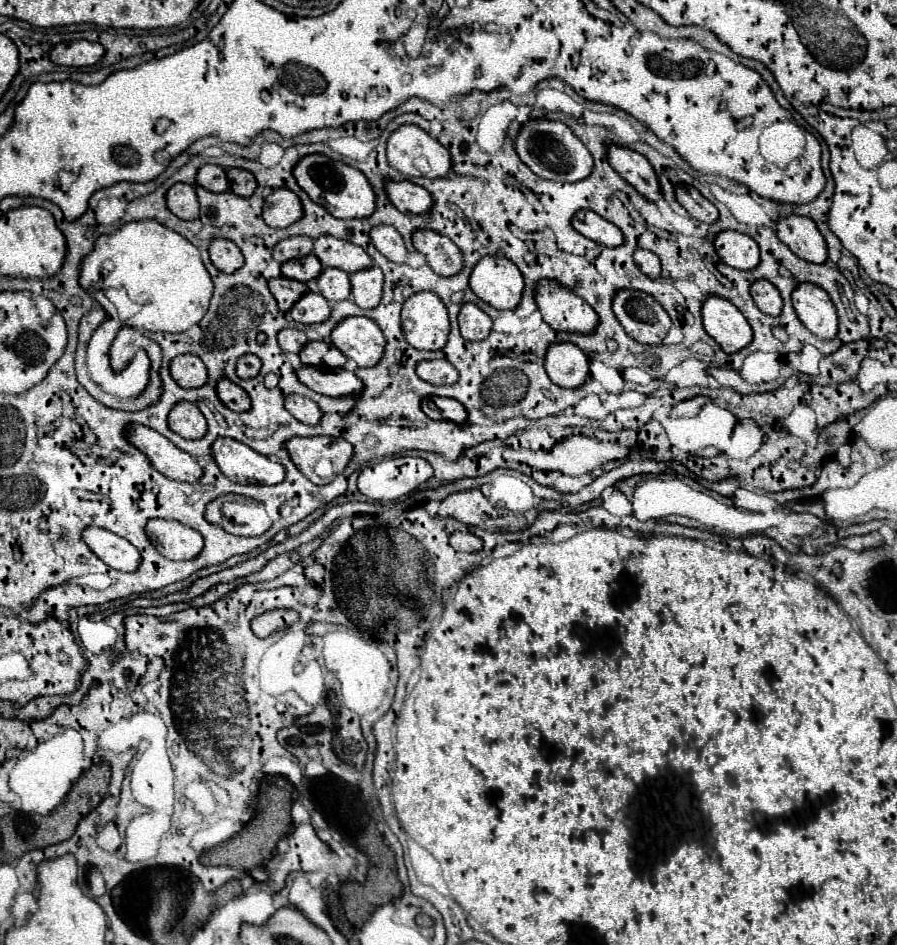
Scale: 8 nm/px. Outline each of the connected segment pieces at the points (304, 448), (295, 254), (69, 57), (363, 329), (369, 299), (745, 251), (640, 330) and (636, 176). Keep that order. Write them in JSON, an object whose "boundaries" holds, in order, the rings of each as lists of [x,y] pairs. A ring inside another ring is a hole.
{"boundaries":[[[[313,436],[313,438],[291,438],[285,442],[285,448],[293,460],[293,464],[303,472],[313,484],[327,484],[327,480],[317,478],[315,462],[319,458],[327,458],[333,462],[335,474],[339,474],[353,456],[353,446],[343,438],[329,436]]],[[[289,236],[285,240],[281,240],[279,244],[275,244],[273,248],[273,258],[283,264],[287,260],[293,258],[303,258],[307,254],[311,254],[313,250],[313,240],[307,236]]],[[[73,40],[73,42],[61,42],[53,46],[49,52],[51,62],[61,64],[61,66],[91,66],[103,56],[105,48],[97,42],[89,40]]],[[[349,316],[341,320],[331,332],[331,342],[361,368],[375,366],[385,348],[381,328],[365,316]]],[[[379,266],[367,268],[367,272],[353,272],[351,280],[351,296],[353,302],[361,308],[375,308],[381,300],[383,288],[383,272]]],[[[723,230],[715,236],[715,252],[717,256],[733,268],[751,270],[759,264],[759,246],[757,242],[741,232]]],[[[619,290],[613,296],[613,312],[625,332],[641,344],[657,346],[671,328],[663,306],[641,290]]],[[[611,144],[607,148],[607,160],[615,168],[615,172],[623,180],[627,180],[637,192],[641,192],[645,198],[649,198],[653,202],[657,202],[661,198],[655,170],[643,154],[631,150],[627,146]]]]}

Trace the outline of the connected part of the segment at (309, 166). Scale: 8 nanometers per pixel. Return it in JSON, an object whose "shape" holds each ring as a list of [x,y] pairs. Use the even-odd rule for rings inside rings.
{"shape":[[[309,154],[295,164],[293,176],[313,202],[327,208],[327,212],[335,218],[361,218],[373,214],[375,210],[375,194],[365,174],[349,164],[335,162],[323,154]]]}

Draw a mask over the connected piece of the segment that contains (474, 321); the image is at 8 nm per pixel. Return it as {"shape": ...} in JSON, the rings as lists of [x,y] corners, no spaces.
{"shape":[[[463,304],[459,310],[459,330],[465,340],[485,340],[491,332],[491,318],[477,304]]]}

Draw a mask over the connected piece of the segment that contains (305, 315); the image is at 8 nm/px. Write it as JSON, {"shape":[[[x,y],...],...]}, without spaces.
{"shape":[[[305,292],[291,308],[291,316],[295,322],[301,324],[317,324],[325,322],[329,318],[329,302],[315,292]]]}

